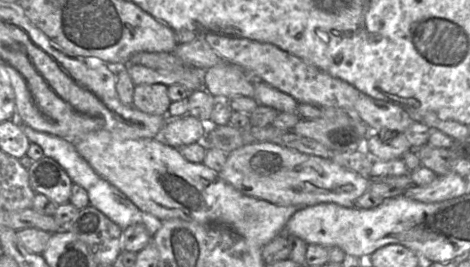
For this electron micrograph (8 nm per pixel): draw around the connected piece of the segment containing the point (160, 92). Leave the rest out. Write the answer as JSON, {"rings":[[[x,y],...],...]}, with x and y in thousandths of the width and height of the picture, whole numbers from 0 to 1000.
{"rings":[[[298,315],[285,326],[281,393],[306,423],[353,434],[364,382],[351,315]]]}

